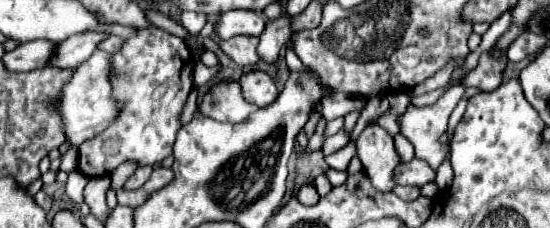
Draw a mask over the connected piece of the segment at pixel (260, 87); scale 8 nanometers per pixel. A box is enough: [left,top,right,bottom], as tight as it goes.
[240,69,278,107]

